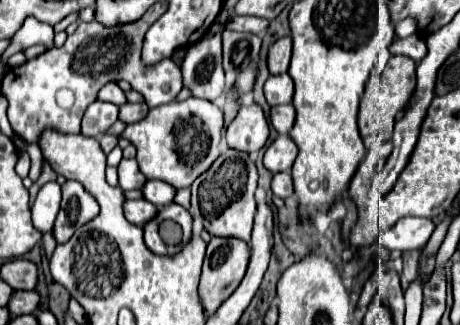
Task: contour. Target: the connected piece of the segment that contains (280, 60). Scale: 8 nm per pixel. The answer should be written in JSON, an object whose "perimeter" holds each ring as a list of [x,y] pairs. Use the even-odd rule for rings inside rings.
{"perimeter":[[[290,37],[278,39],[268,51],[268,69],[270,69],[270,73],[272,75],[286,73],[288,65],[290,65],[290,57],[292,57],[292,39]]]}

